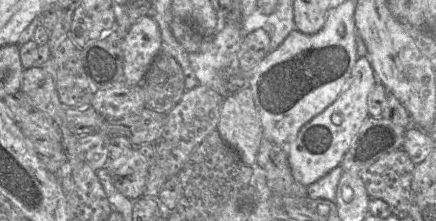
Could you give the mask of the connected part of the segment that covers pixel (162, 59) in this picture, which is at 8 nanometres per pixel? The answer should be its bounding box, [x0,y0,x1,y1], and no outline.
[140,50,186,113]

